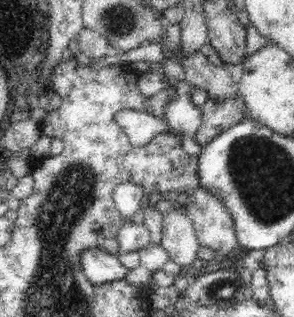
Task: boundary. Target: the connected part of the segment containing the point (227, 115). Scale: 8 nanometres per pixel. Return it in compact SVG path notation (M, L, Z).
M242 94L224 101L210 97L201 108L202 120L193 139L200 146L206 146L215 136L244 120L246 114L248 109Z

